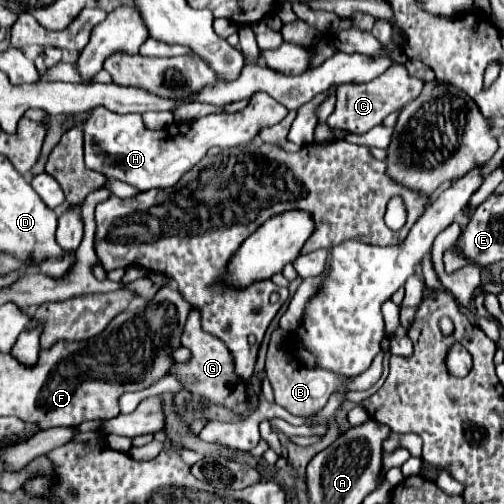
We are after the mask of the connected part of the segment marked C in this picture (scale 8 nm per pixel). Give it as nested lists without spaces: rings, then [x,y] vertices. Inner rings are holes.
[[[392,64],[384,74],[380,74],[378,78],[374,78],[366,84],[340,84],[336,108],[330,114],[326,124],[330,128],[342,128],[352,134],[364,134],[370,128],[378,126],[388,114],[398,112],[404,104],[414,100],[420,94],[422,86],[424,84],[418,78],[408,76],[408,72],[404,70],[402,64]]]

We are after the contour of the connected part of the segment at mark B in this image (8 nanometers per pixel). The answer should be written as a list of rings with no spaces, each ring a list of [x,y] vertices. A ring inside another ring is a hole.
[[[276,328],[272,332],[272,338],[270,338],[270,346],[268,346],[268,356],[266,356],[266,378],[270,380],[270,386],[274,390],[274,402],[282,408],[286,408],[290,414],[296,414],[296,416],[312,416],[316,414],[318,410],[322,410],[330,398],[332,392],[340,390],[340,388],[350,388],[350,390],[368,390],[372,384],[376,384],[376,380],[380,378],[382,374],[382,354],[380,352],[370,368],[358,376],[352,376],[352,378],[342,378],[340,374],[334,374],[332,370],[306,370],[304,366],[300,366],[292,354],[288,352],[288,344],[286,344],[286,332],[282,328]]]

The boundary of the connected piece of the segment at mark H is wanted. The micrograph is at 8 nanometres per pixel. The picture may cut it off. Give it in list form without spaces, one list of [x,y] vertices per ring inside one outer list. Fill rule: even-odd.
[[[256,92],[250,96],[248,106],[240,112],[208,114],[200,120],[172,124],[154,132],[144,126],[140,114],[116,114],[104,106],[96,106],[88,112],[88,118],[80,126],[84,134],[84,164],[86,168],[96,170],[106,178],[126,182],[140,192],[168,188],[176,184],[190,168],[194,168],[206,156],[210,146],[232,148],[248,144],[260,134],[262,128],[278,124],[286,112],[288,110],[280,106],[280,102],[264,92]]]

